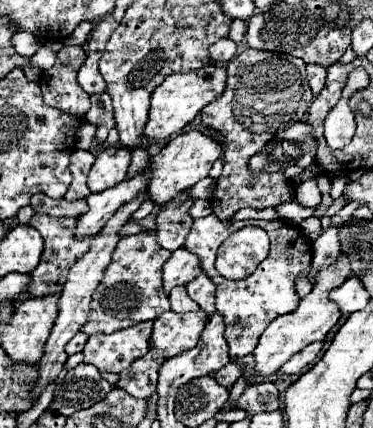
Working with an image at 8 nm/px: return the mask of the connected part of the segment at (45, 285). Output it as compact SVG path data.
M36 213L30 219L30 225L36 227L44 239L44 253L42 253L42 263L38 263L38 267L30 273L32 283L28 287L28 293L32 297L46 297L46 295L60 295L62 287L66 283L68 271L70 267L78 261L78 257L82 257L90 243L92 243L92 235L90 239L78 239L78 235L74 235L74 227L76 227L78 219L76 217L50 217L50 215L42 215Z

